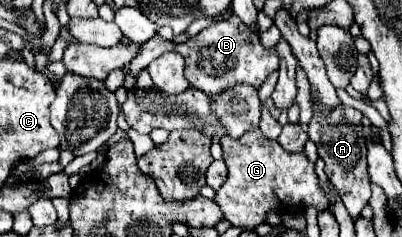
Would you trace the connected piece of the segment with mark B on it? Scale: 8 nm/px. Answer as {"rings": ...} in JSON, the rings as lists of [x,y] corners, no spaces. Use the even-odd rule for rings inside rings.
{"rings":[[[231,16],[225,22],[213,22],[195,38],[183,44],[173,44],[167,52],[177,52],[185,58],[185,76],[189,84],[209,96],[233,88],[235,84],[251,84],[253,88],[259,88],[267,76],[279,68],[277,52],[263,48],[259,36],[247,30],[237,16]]]}

